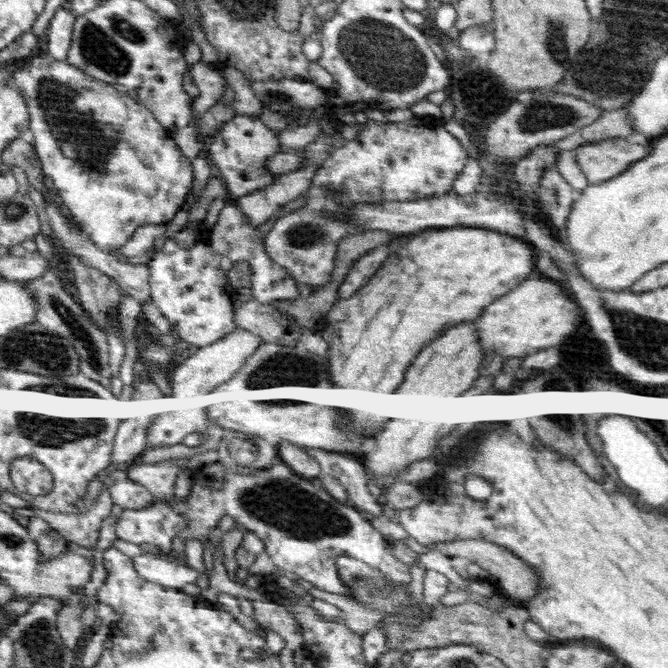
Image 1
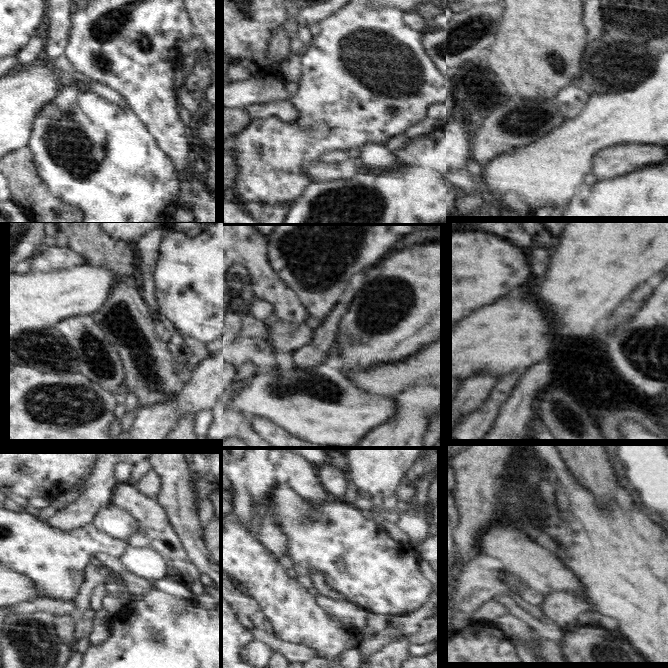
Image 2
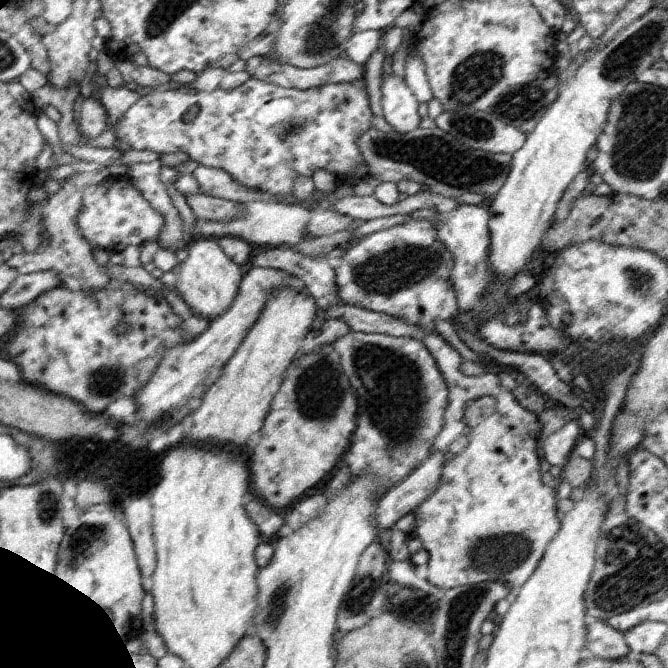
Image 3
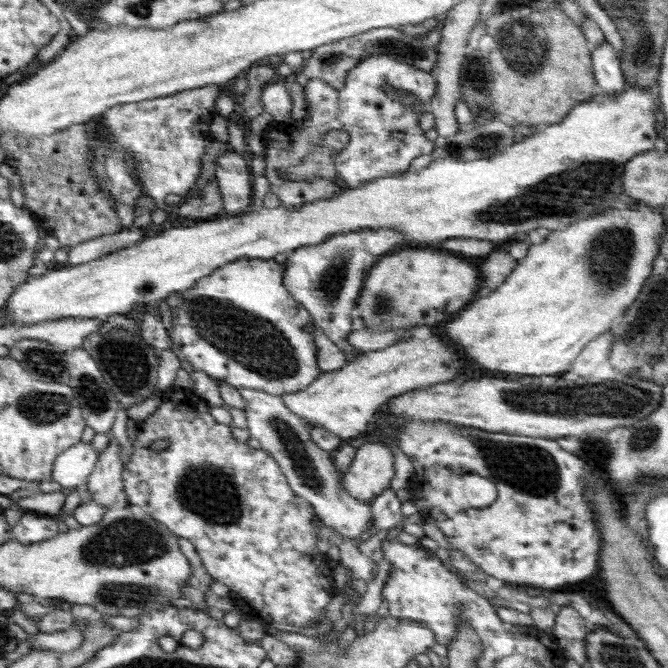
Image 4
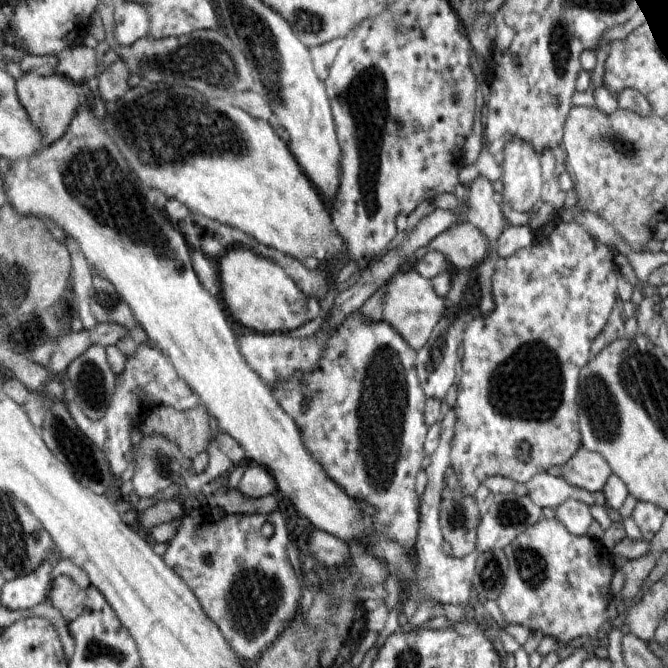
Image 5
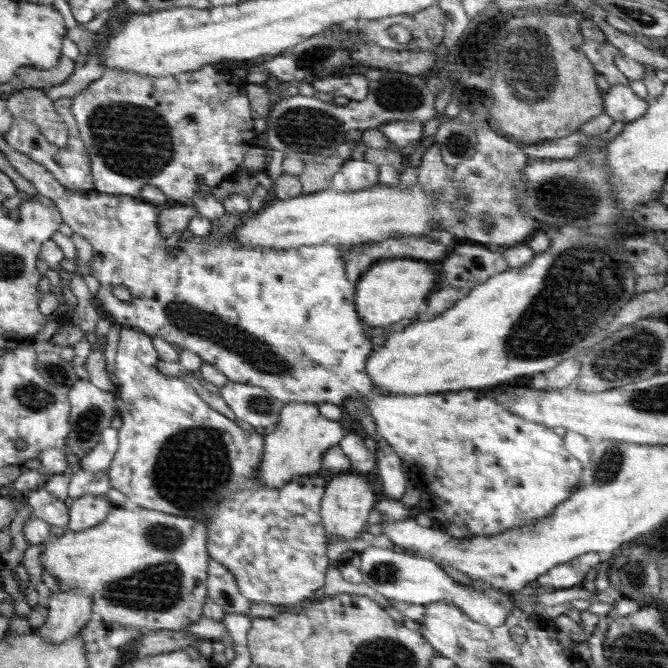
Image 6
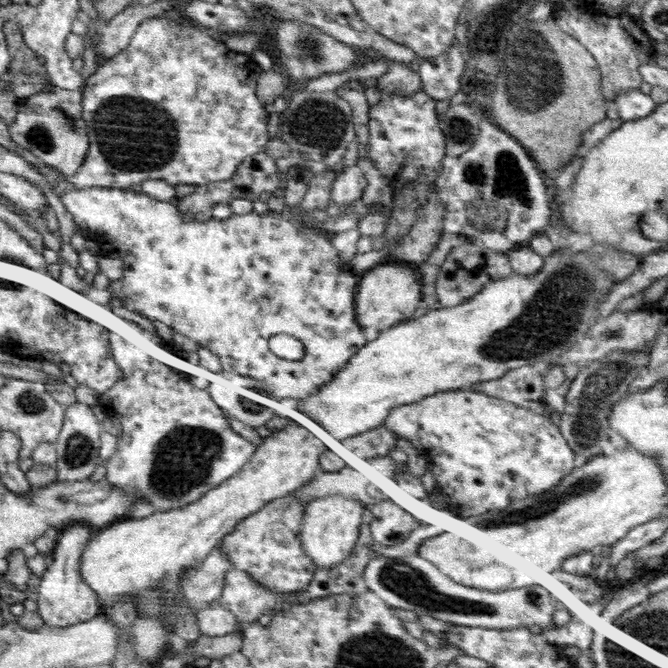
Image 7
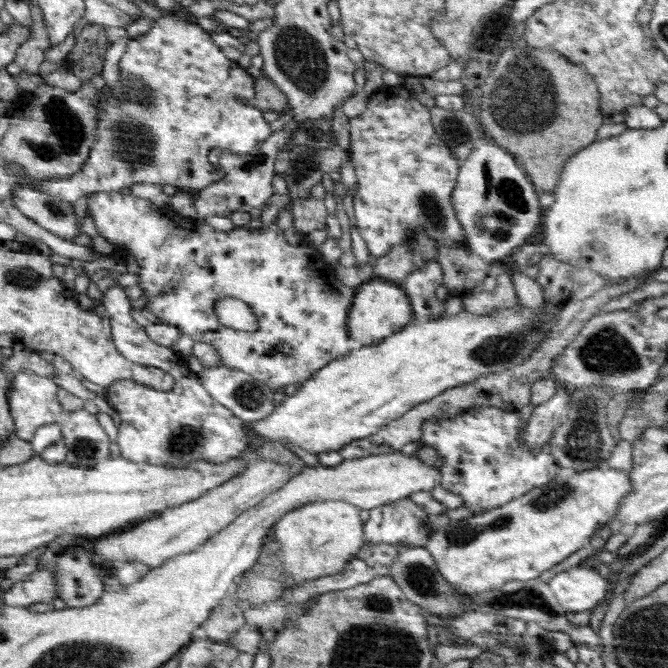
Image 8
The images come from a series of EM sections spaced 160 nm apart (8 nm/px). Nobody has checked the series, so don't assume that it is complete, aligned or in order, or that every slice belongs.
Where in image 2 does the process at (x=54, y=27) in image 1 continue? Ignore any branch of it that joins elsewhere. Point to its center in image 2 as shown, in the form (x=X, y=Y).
(x=61, y=18)

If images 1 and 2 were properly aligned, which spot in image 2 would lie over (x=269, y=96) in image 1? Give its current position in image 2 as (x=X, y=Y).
(x=270, y=106)

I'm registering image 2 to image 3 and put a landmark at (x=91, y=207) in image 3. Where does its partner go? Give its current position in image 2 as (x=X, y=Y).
(x=401, y=602)

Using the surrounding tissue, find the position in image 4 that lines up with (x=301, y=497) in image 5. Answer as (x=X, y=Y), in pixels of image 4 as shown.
(x=204, y=231)

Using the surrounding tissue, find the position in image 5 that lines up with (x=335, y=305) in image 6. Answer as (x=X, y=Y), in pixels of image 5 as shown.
(x=308, y=346)

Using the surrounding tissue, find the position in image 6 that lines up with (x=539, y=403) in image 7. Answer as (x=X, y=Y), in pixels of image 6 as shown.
(x=537, y=407)

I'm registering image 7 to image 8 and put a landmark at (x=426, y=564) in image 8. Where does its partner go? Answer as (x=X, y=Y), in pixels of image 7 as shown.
(x=423, y=570)

